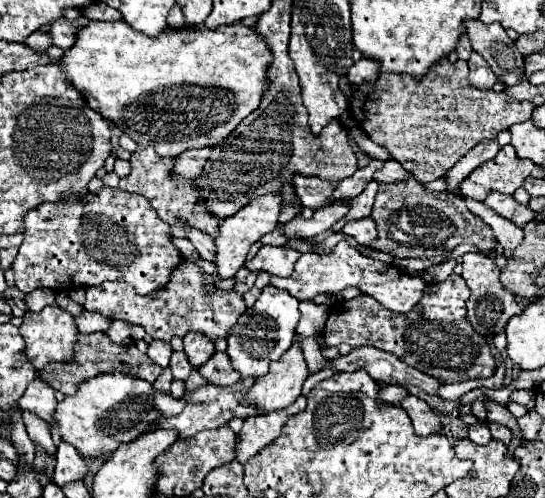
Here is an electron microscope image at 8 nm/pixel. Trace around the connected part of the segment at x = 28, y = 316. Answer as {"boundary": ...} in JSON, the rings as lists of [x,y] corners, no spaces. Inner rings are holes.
{"boundary":[[[49,305],[39,313],[25,313],[21,325],[21,335],[27,343],[27,359],[31,359],[37,371],[47,363],[71,359],[77,333],[73,315],[57,305]]]}

